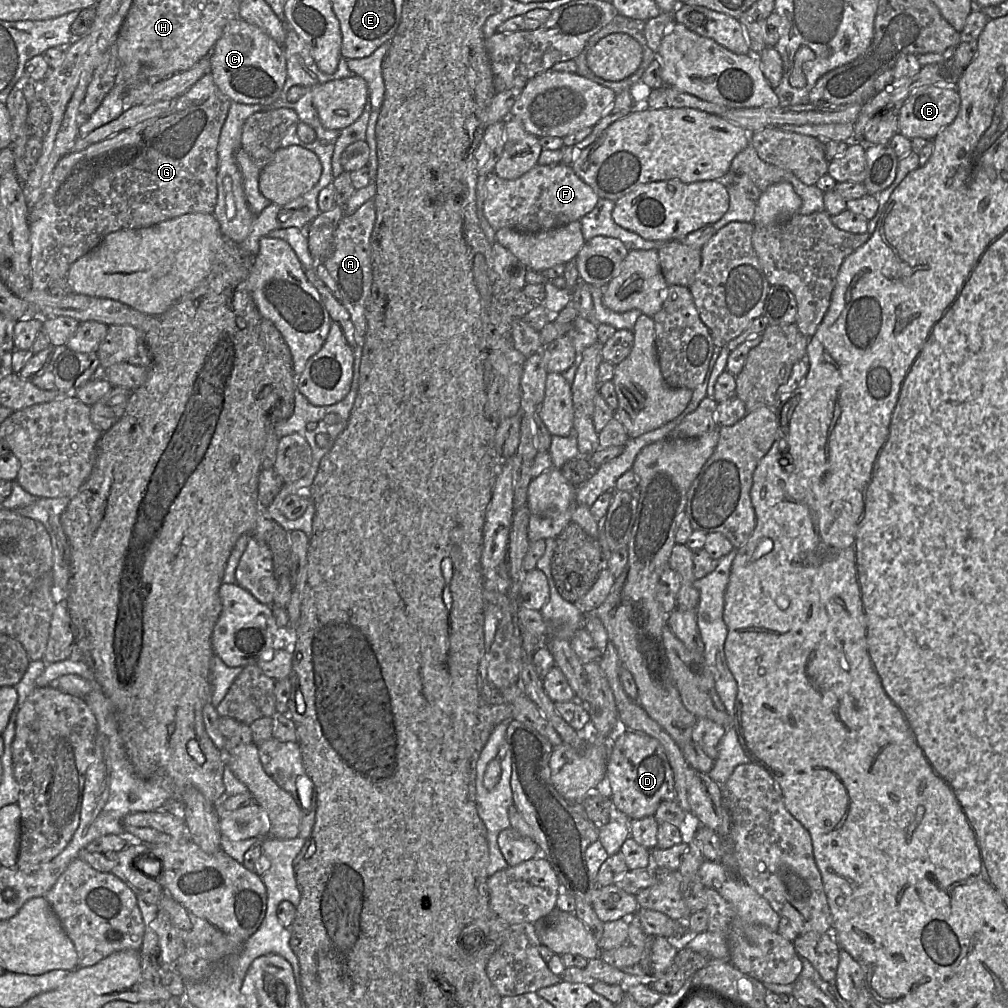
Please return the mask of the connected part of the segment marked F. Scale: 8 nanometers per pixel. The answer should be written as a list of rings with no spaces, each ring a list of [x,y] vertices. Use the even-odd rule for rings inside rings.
[[[537,164],[516,179],[503,179],[494,173],[488,175],[483,212],[495,232],[510,228],[522,233],[537,233],[580,221],[595,208],[599,199],[571,165]]]

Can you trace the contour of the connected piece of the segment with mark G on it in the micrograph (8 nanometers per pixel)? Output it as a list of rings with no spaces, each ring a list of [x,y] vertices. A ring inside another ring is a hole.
[[[209,73],[174,99],[172,107],[164,114],[84,150],[64,155],[55,167],[44,195],[29,214],[31,289],[44,291],[52,281],[67,277],[70,266],[112,232],[146,228],[189,213],[214,214],[217,148],[232,102],[220,91]]]

